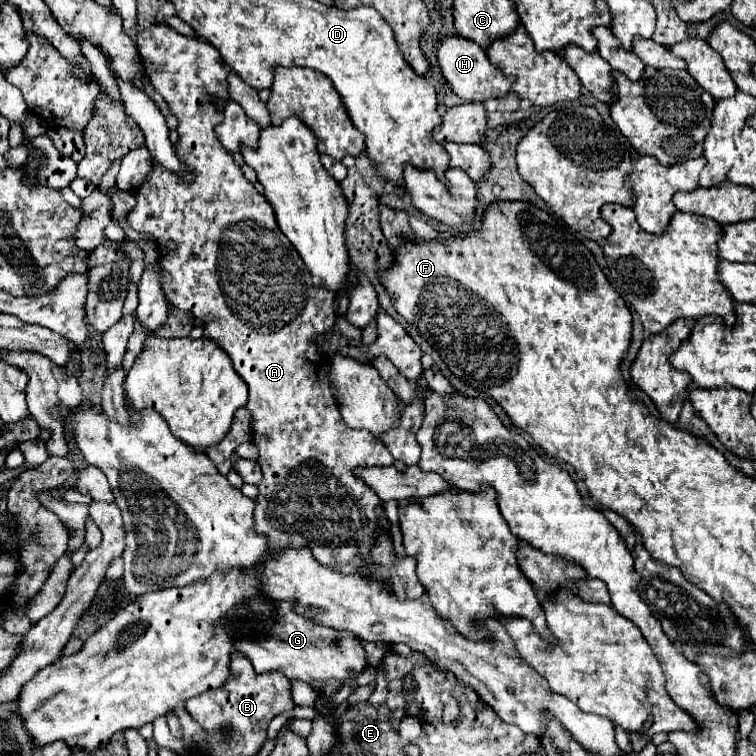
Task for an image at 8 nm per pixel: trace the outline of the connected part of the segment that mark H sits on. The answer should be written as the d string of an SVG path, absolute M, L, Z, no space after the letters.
M448 36L436 50L438 64L452 92L466 102L486 102L490 98L504 98L512 88L512 78L504 76L494 64L490 64L486 52L462 36Z

